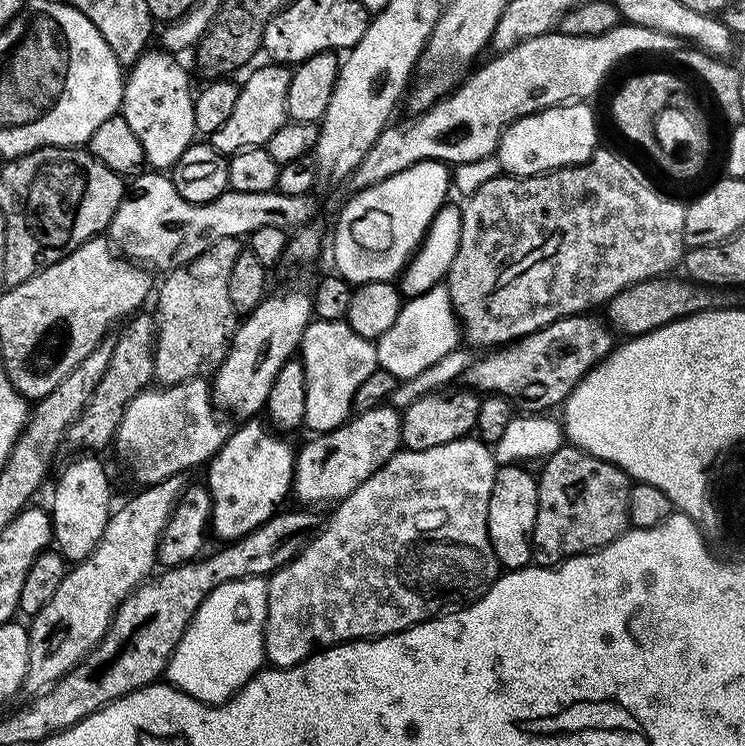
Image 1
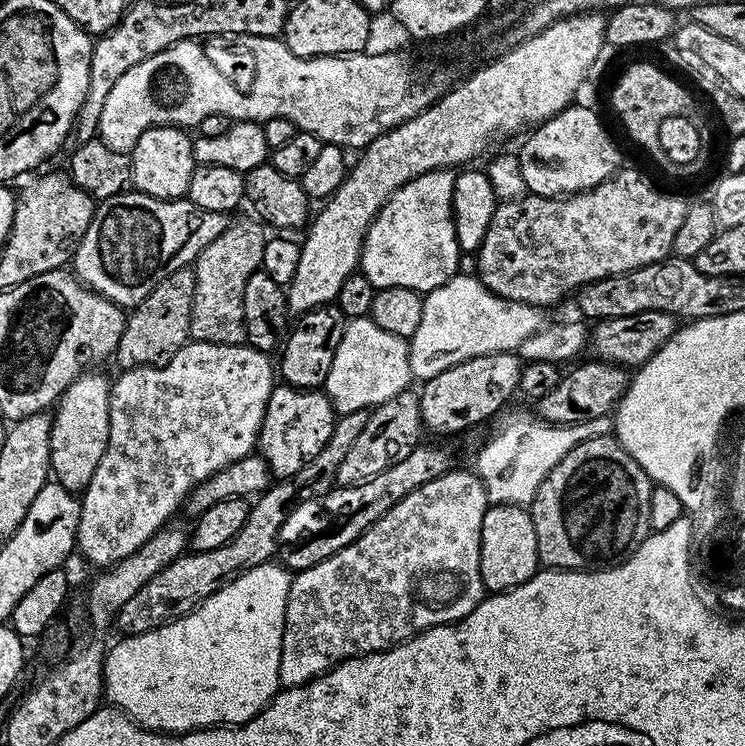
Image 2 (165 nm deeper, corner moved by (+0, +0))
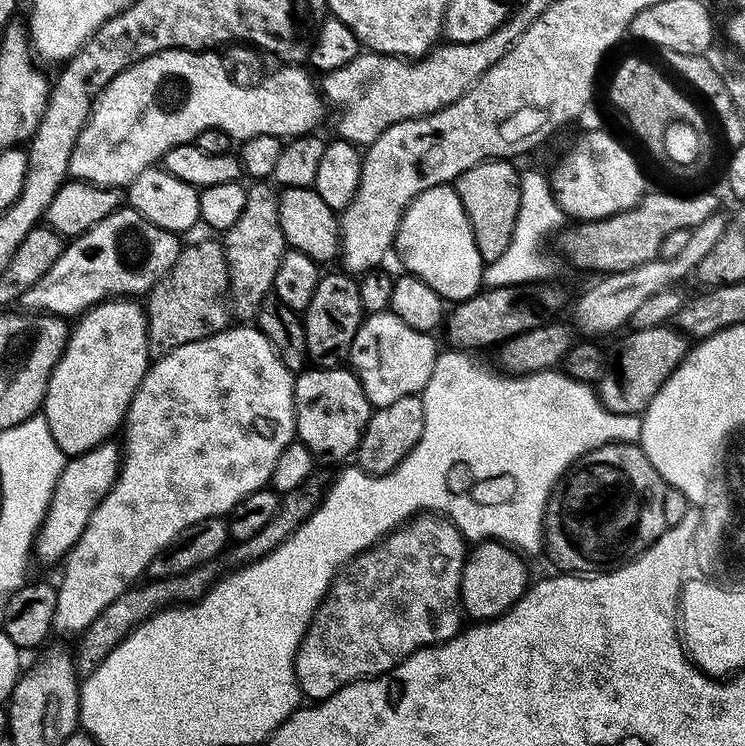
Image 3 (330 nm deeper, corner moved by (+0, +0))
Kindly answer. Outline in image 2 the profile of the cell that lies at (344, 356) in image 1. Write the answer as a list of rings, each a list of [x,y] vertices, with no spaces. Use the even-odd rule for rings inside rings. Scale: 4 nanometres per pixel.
[[[369,317],[348,320],[322,389],[337,413],[345,416],[354,414],[354,410],[371,410],[405,391],[411,385],[408,383],[414,380],[408,346],[409,341],[405,337],[389,334],[387,330],[382,330],[382,326],[374,326]]]

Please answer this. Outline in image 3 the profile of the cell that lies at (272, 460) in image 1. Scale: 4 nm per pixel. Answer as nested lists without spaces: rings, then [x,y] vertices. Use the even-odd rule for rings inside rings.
[[[309,367],[295,377],[292,389],[294,390],[294,406],[296,407],[296,434],[295,439],[305,444],[314,454],[328,452],[332,460],[340,460],[343,456],[351,457],[360,444],[362,434],[368,425],[368,419],[374,411],[372,403],[366,398],[362,390],[360,379],[356,377],[351,367],[317,368]]]

